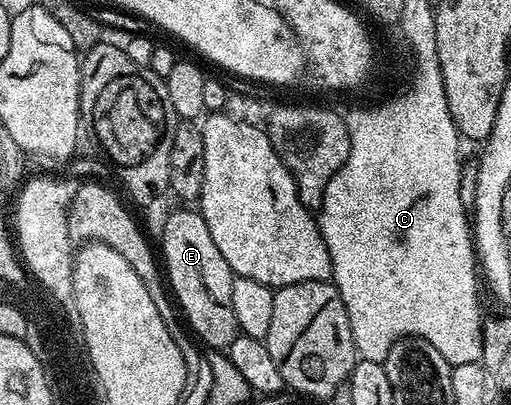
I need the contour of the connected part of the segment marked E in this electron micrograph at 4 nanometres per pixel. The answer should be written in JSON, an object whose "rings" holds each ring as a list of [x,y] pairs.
{"rings":[[[180,206],[177,212],[169,214],[168,221],[164,224],[164,237],[160,240],[161,249],[159,248],[162,268],[171,295],[191,335],[205,349],[226,350],[230,342],[241,335],[238,318],[234,318],[234,302],[230,302],[234,273],[226,258],[222,258],[214,238],[210,238],[210,230],[199,211],[192,209],[191,212],[188,208],[191,207]]]}

